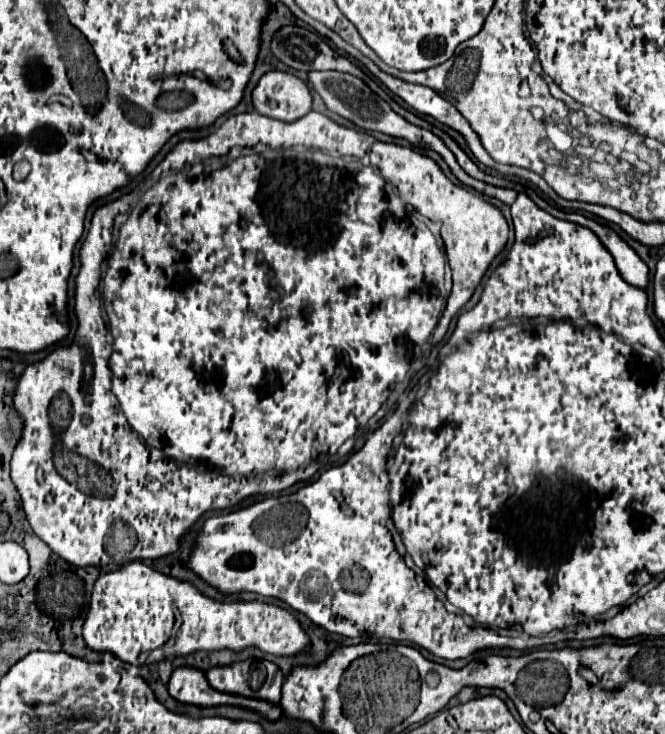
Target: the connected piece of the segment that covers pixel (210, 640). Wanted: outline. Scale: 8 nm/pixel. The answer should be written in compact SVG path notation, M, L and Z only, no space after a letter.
M134 561L124 565L118 571L104 573L96 579L90 609L84 623L84 641L88 647L96 651L110 651L118 659L132 665L148 665L154 661L162 661L174 655L188 655L198 649L214 651L214 649L234 649L240 651L248 645L256 645L258 649L274 655L294 655L308 645L308 635L302 631L300 623L290 615L284 607L266 603L266 601L220 601L204 595L194 583L180 581L176 577L154 571L152 567Z

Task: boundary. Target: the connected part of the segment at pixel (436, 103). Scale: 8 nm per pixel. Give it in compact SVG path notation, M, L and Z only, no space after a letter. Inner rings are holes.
M366 57L366 61L364 61L364 65L368 67L368 71L372 73L372 75L376 75L394 95L398 95L398 97L402 97L416 113L420 113L420 115L430 115L430 117L434 117L434 119L438 119L440 123L444 123L444 125L448 125L448 127L452 127L452 129L456 129L456 131L462 131L462 135L466 137L466 141L468 141L468 147L470 147L470 151L476 155L476 159L480 161L480 163L484 163L486 167L492 167L492 169L496 169L496 171L500 171L500 173L504 173L504 175L516 175L516 177L522 177L522 179L528 179L528 181L532 181L534 185L538 185L546 195L554 195L554 189L550 189L546 183L544 183L544 179L542 177L538 177L536 173L532 173L532 171L526 171L526 169L520 169L520 167L512 167L512 165L500 165L500 163L496 163L488 153L486 153L486 149L482 147L482 143L480 143L480 137L474 133L474 129L470 127L470 123L462 117L462 113L456 109L456 107L452 107L452 103L448 103L444 97L440 97L434 89L430 89L430 87L424 87L424 85L414 85L414 83L406 83L406 81L402 81L402 79L396 79L396 77L392 77L392 75L388 75L388 73L384 73L384 71L380 71L368 57Z

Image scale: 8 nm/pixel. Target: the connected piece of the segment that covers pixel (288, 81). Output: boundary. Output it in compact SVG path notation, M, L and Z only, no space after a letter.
M268 71L252 91L252 103L258 113L280 121L294 121L310 111L310 91L292 73Z

